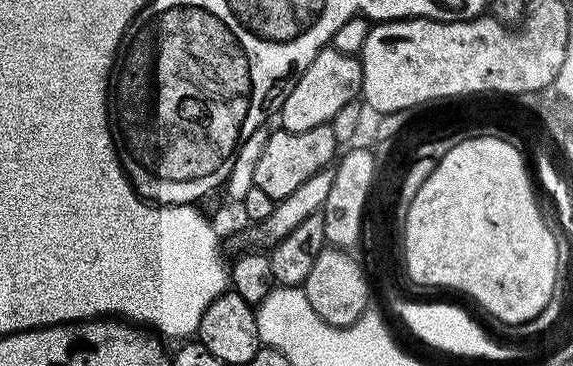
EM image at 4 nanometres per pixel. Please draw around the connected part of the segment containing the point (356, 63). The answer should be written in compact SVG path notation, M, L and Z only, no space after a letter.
M332 45L317 53L314 61L291 84L284 104L278 109L279 126L290 133L306 133L306 129L331 124L342 105L353 102L361 94L362 65L355 54L336 51Z

